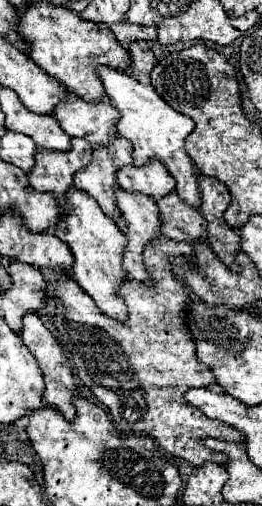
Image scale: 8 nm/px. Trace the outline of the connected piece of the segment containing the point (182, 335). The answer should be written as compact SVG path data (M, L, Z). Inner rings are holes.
M162 237L146 247L144 263L146 263L146 269L150 269L150 273L154 277L154 287L148 289L146 285L140 285L138 281L126 281L126 285L122 285L120 295L128 305L128 321L126 323L118 323L116 319L106 317L96 307L96 303L90 295L86 295L74 281L68 281L64 277L56 283L56 315L52 321L56 325L56 331L60 333L66 349L74 355L72 361L76 365L78 379L86 387L92 389L92 393L98 397L100 403L104 403L108 407L114 427L120 433L150 435L170 455L186 459L192 465L202 465L206 461L226 465L228 457L224 453L210 451L208 447L204 447L202 441L212 437L212 439L222 439L222 441L244 443L244 437L236 429L232 429L230 425L226 425L222 421L208 419L200 409L188 405L188 401L184 399L188 389L210 387L216 383L216 377L212 375L208 365L198 363L198 359L196 359L194 337L186 325L186 313L190 309L190 291L186 289L186 285L182 285L182 281L178 281L174 277L172 263L170 263L170 257L180 257L180 255L194 257L192 245Z

